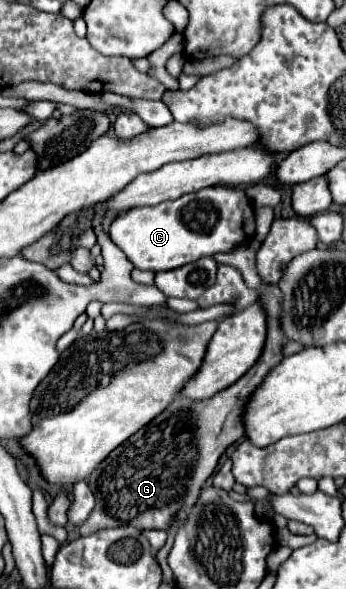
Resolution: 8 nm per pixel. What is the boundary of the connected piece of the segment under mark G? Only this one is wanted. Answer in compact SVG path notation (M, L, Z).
M252 236L248 242L236 246L236 250L214 254L214 260L218 264L238 268L248 288L260 288L264 292L260 302L268 314L268 338L262 356L238 382L206 400L192 400L182 394L176 396L162 414L112 450L88 476L88 486L96 498L96 508L88 520L80 524L80 536L120 526L134 526L138 530L168 530L182 508L190 510L196 504L196 498L200 496L206 480L212 476L220 454L244 436L246 404L268 372L284 358L282 346L286 344L284 332L280 330L282 294L276 284L262 284L254 264L258 248L260 240Z

